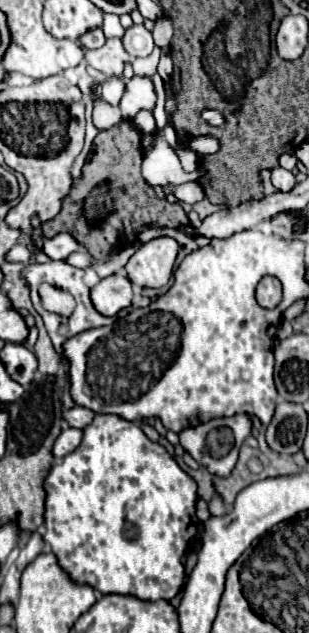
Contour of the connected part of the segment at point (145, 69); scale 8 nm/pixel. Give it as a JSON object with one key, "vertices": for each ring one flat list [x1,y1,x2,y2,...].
{"vertices":[[155,47,153,53,151,53,147,59,137,59,137,61,135,61,133,71,135,71,137,75,149,75,149,77,151,77,151,75,155,73,155,69,157,69,159,57,161,57,161,47]]}

